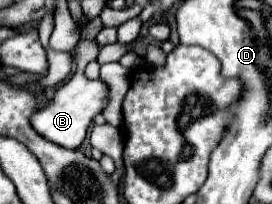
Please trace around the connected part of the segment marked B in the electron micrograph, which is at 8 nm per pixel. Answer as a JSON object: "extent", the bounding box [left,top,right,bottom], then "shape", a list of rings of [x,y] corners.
{"extent":[30,73,108,149],"shape":[[[74,73],[70,77],[70,81],[66,81],[62,87],[56,89],[54,99],[48,101],[44,107],[40,107],[30,117],[30,125],[44,139],[48,139],[60,147],[66,147],[66,149],[76,149],[84,141],[92,119],[104,109],[106,97],[108,97],[108,91],[106,91],[104,83],[100,83],[98,79],[90,81],[84,77],[84,73]]]}

